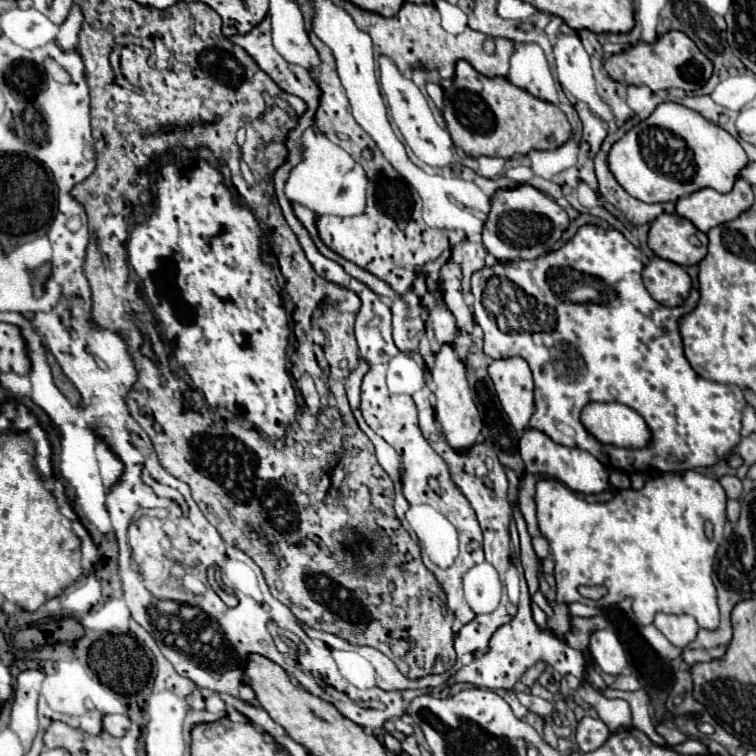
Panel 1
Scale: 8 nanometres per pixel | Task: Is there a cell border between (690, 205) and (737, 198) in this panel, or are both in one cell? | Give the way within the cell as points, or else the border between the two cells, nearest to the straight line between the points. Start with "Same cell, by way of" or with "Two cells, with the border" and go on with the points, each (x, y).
Same cell, by way of (733, 207)

